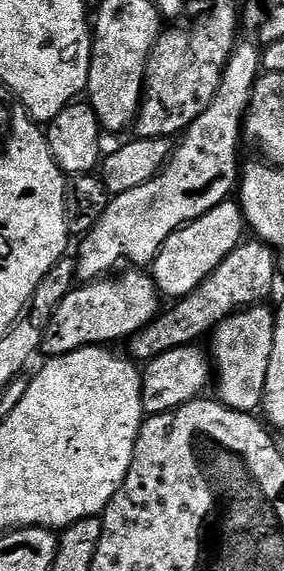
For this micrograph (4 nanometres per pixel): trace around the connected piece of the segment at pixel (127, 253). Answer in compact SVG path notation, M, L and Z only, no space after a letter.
M244 40L235 43L212 102L181 133L182 141L176 144L162 171L132 190L117 193L107 203L94 228L81 237L79 244L82 245L76 255L79 281L93 282L121 260L131 260L134 266L153 265L162 243L174 231L208 214L208 210L224 203L235 191L240 179L238 132L240 136L251 91L263 71L262 48Z

